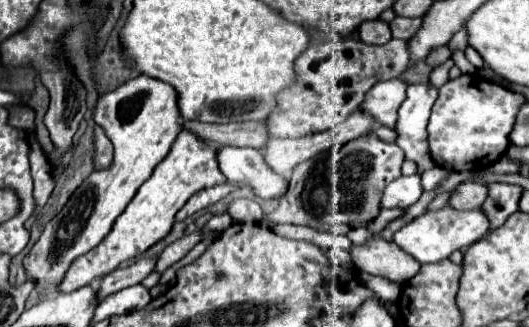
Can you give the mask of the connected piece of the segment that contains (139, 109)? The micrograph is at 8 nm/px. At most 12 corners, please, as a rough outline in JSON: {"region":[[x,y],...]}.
{"region":[[143,74],[101,94],[115,146],[25,258],[47,296],[109,234],[185,122]]}

